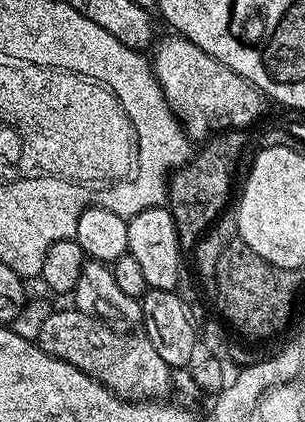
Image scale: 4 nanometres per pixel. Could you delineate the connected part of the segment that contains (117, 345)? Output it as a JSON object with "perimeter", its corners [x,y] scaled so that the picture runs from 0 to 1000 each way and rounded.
{"perimeter":[[[180,732],[138,773],[121,806],[128,825],[226,865],[266,874],[338,917],[357,919],[387,945],[420,950],[521,950],[564,924],[564,870],[528,855],[515,827],[466,789],[377,784],[311,746],[243,732]]]}

